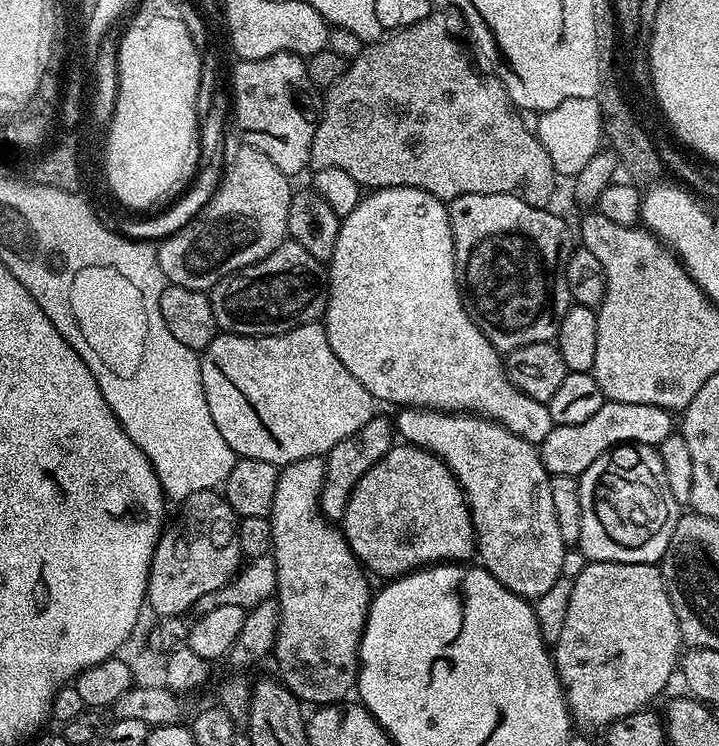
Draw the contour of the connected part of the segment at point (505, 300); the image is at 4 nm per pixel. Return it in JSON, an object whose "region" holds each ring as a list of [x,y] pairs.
{"region":[[[462,194],[448,205],[448,221],[454,238],[454,262],[460,297],[472,321],[486,334],[496,351],[507,354],[518,346],[555,341],[562,318],[572,307],[570,286],[566,286],[564,263],[574,244],[574,232],[548,208],[535,208],[524,197],[502,194]]]}

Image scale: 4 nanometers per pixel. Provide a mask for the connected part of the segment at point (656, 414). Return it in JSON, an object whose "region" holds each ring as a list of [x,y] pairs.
{"region":[[[607,401],[586,422],[578,422],[578,426],[562,426],[557,424],[546,434],[546,438],[538,446],[541,462],[552,476],[566,474],[579,477],[604,452],[618,447],[620,444],[651,444],[659,446],[664,439],[673,435],[674,416],[665,408],[658,406],[638,406],[630,402]]]}

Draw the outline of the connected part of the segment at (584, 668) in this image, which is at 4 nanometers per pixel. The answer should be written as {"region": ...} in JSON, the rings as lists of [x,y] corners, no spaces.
{"region":[[[589,562],[582,574],[572,580],[570,610],[566,610],[562,634],[554,641],[554,659],[568,699],[568,711],[579,727],[581,724],[584,728],[604,730],[623,716],[647,709],[651,705],[648,703],[671,682],[681,656],[678,618],[674,618],[674,606],[670,606],[657,565]]]}

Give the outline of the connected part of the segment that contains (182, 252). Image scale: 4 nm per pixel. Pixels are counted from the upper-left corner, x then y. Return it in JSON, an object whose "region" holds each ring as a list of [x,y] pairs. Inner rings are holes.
{"region":[[[240,146],[236,153],[231,153],[230,159],[227,161],[224,177],[220,180],[215,194],[206,202],[206,206],[197,216],[192,216],[190,222],[186,222],[186,226],[182,226],[176,232],[170,233],[159,241],[156,248],[156,257],[158,258],[158,266],[162,266],[162,274],[168,284],[177,284],[178,286],[186,286],[187,288],[199,288],[201,290],[210,290],[220,281],[223,276],[230,276],[234,272],[239,272],[241,268],[250,266],[254,262],[258,262],[262,258],[270,255],[278,245],[280,245],[288,236],[288,215],[290,214],[290,198],[294,191],[293,185],[290,186],[289,177],[282,174],[282,170],[278,170],[278,166],[274,166],[274,162],[270,162],[270,158],[266,158],[266,154],[262,154],[258,150],[247,146]]]}

